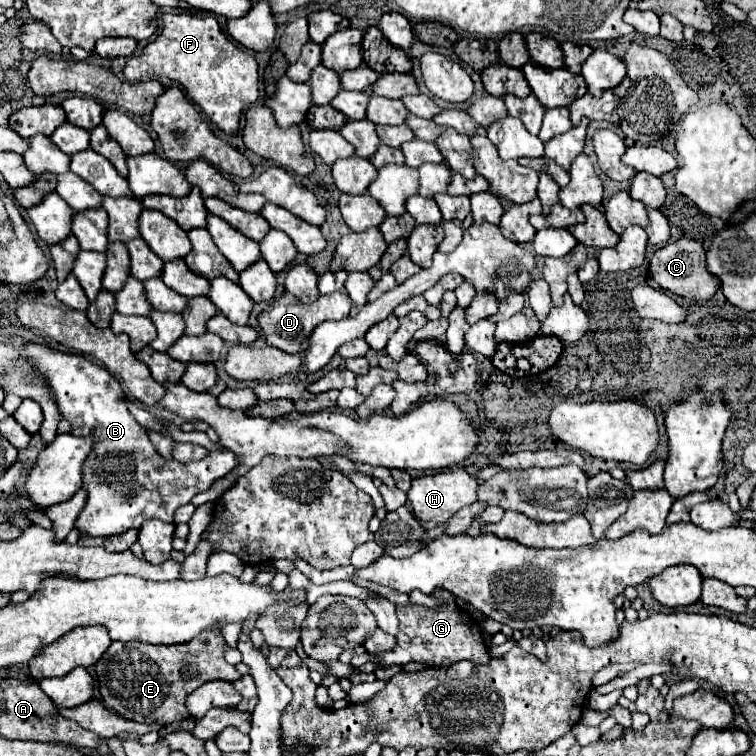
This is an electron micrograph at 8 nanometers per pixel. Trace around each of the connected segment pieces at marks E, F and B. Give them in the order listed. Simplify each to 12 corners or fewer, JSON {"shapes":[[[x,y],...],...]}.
{"shapes":[[[225,639],[115,641],[95,665],[103,703],[137,723],[179,723],[185,699],[237,669]],[[165,15],[127,59],[169,77],[229,135],[257,101],[257,63],[215,17]],[[23,345],[77,437],[79,535],[111,537],[237,467],[227,449],[161,457],[119,381],[77,353]]]}

